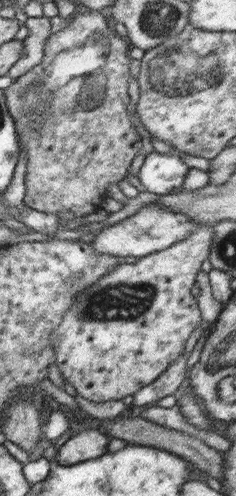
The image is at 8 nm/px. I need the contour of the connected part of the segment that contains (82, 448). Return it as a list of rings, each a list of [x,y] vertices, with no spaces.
[[[87,429],[67,440],[58,451],[58,463],[73,466],[80,462],[102,458],[109,450],[111,437],[98,430]]]

